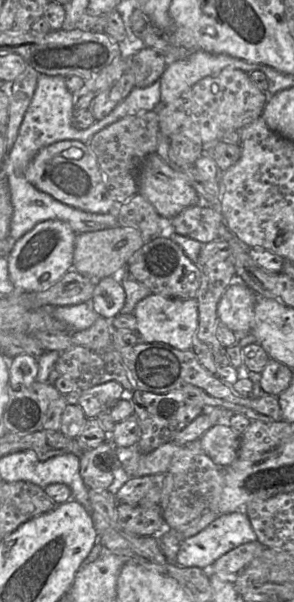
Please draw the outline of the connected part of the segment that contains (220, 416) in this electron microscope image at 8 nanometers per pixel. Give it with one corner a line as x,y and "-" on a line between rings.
205,408
198,417
176,434
172,442
178,445
185,445
196,441
215,425
230,425
230,418
233,414
232,411
226,408

